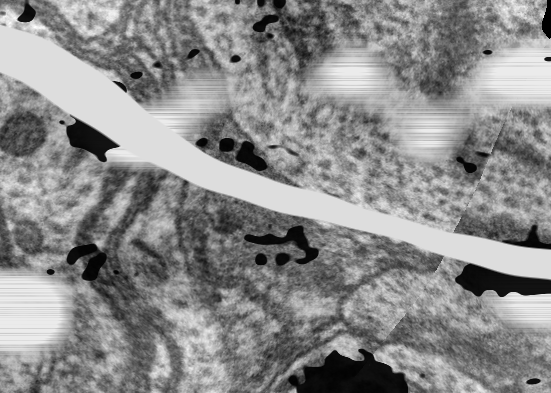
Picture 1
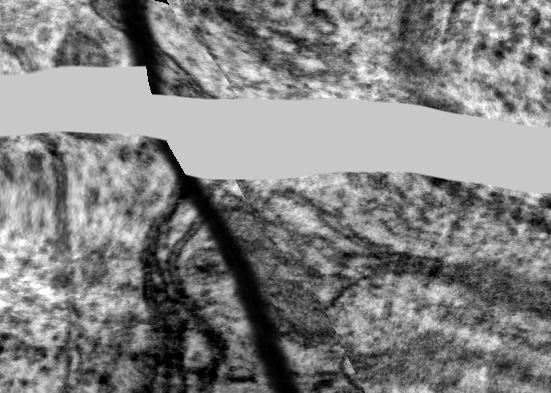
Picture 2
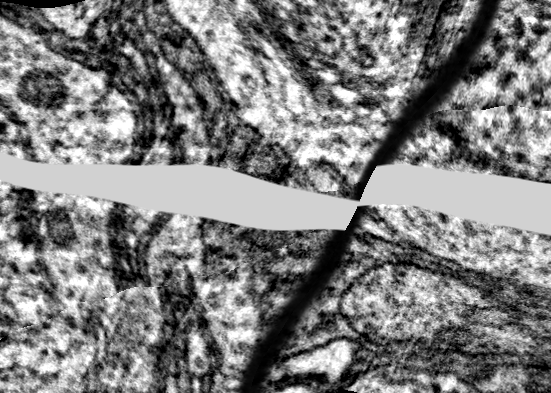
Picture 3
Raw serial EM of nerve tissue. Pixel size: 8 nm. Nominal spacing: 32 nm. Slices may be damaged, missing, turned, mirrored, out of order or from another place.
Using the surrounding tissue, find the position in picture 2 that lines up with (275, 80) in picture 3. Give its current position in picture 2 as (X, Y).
(220, 52)

